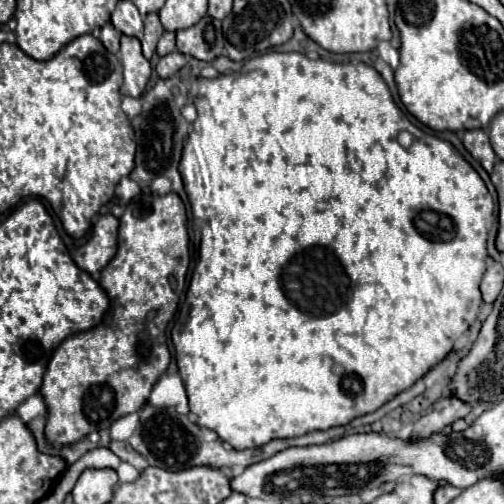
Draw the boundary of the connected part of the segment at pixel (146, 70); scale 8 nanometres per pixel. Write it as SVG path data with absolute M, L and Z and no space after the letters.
M122 35L120 40L120 61L122 61L124 85L122 85L122 95L126 97L140 97L152 67L148 59L142 55L140 41L136 37Z

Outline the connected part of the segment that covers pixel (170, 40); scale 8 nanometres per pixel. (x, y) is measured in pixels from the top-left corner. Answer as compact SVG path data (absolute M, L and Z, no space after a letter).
M164 33L164 35L160 37L160 41L158 41L156 53L158 53L160 57L164 57L164 55L168 55L168 53L172 53L172 51L176 51L176 33Z

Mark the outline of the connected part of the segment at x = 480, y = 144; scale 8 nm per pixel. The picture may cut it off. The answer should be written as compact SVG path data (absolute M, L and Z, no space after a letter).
M476 129L476 131L466 131L464 133L464 139L462 139L466 151L488 171L492 173L494 169L494 163L496 163L496 153L494 149L490 147L490 141L488 141L488 133L482 131L482 129Z

